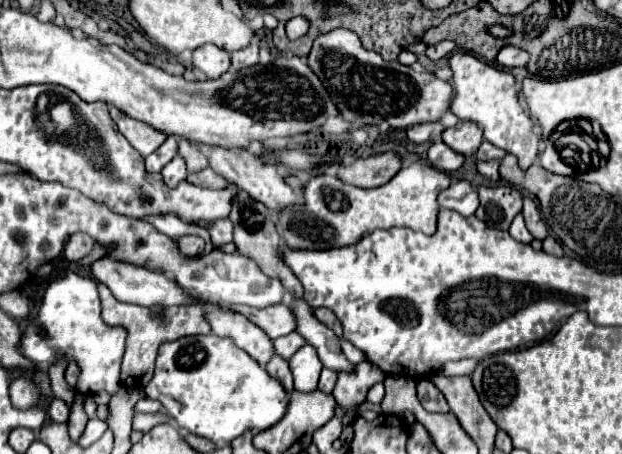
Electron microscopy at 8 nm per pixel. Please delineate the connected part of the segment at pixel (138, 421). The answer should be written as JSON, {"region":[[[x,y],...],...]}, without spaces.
{"region":[[[135,412],[135,416],[133,416],[133,430],[143,430],[143,432],[147,432],[149,428],[153,428],[155,424],[159,424],[159,422],[165,422],[167,420],[167,416],[165,416],[165,412],[161,412],[161,414],[141,414],[141,412]]]}

